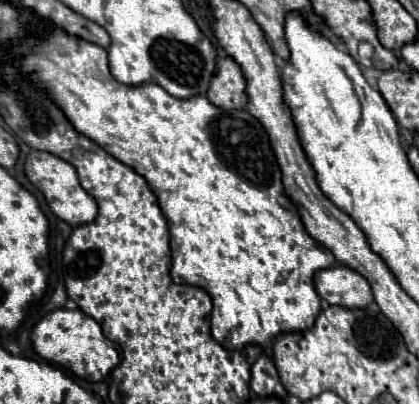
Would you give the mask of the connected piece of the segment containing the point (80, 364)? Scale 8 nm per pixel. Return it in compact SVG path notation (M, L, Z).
M56 309L56 311L48 313L34 327L32 343L34 343L36 353L42 359L46 359L66 371L72 371L80 379L100 381L122 361L120 351L116 349L116 345L110 339L104 337L100 325L92 317L84 315L80 309L74 309L74 311Z

